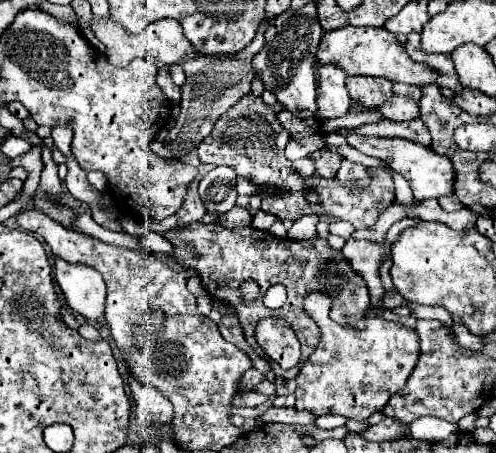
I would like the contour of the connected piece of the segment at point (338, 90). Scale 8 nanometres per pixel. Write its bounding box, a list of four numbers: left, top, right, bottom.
[318,66,350,118]

